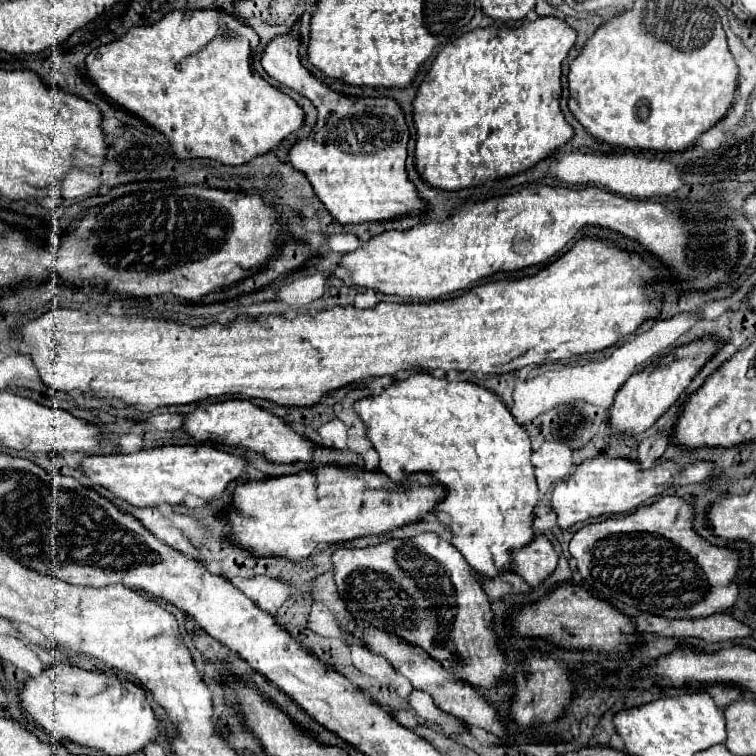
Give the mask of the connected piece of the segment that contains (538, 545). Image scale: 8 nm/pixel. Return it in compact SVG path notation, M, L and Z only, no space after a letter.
M536 535L526 547L514 549L510 553L510 567L530 585L538 585L554 571L558 555L546 535Z

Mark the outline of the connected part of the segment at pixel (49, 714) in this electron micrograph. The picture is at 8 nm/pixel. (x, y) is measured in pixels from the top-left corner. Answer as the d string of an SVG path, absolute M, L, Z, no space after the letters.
M56 663L44 675L28 679L20 699L28 715L50 735L66 737L108 755L140 753L158 739L158 719L144 689L126 679Z

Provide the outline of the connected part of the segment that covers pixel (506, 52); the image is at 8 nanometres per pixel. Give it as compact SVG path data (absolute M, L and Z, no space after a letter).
M538 17L532 23L520 25L516 29L508 29L508 27L486 27L486 29L474 29L464 33L462 37L458 37L456 41L448 43L438 57L434 59L430 73L426 75L426 79L422 81L416 99L414 99L414 123L416 123L416 171L420 173L420 177L438 189L444 191L458 191L464 187L474 187L474 185L482 185L488 179L502 179L502 177L510 177L516 173L522 173L530 167L534 167L536 163L540 163L542 159L546 159L550 153L554 153L558 147L562 147L564 143L568 143L574 137L574 129L566 123L562 109L560 109L560 95L562 95L562 61L566 59L566 55L570 53L570 49L574 47L578 35L576 31L562 19L554 19L554 17Z

